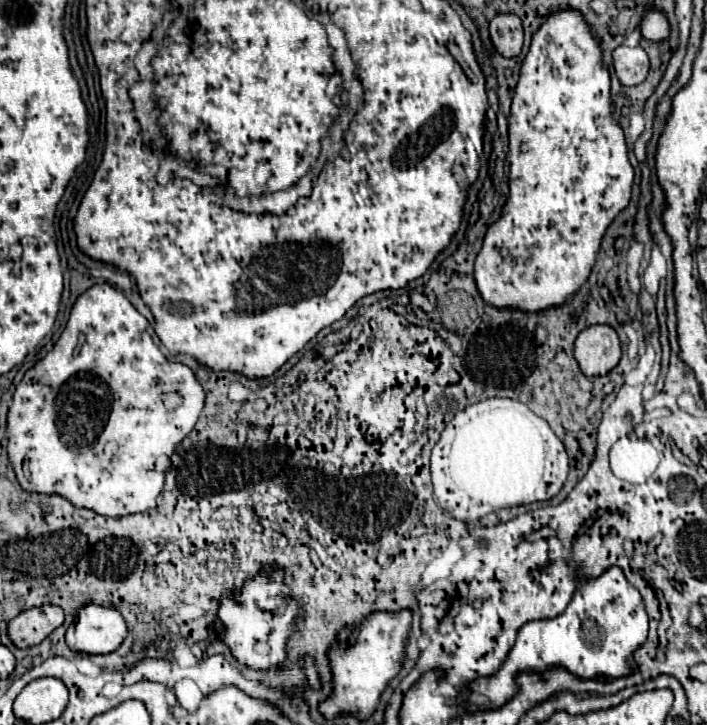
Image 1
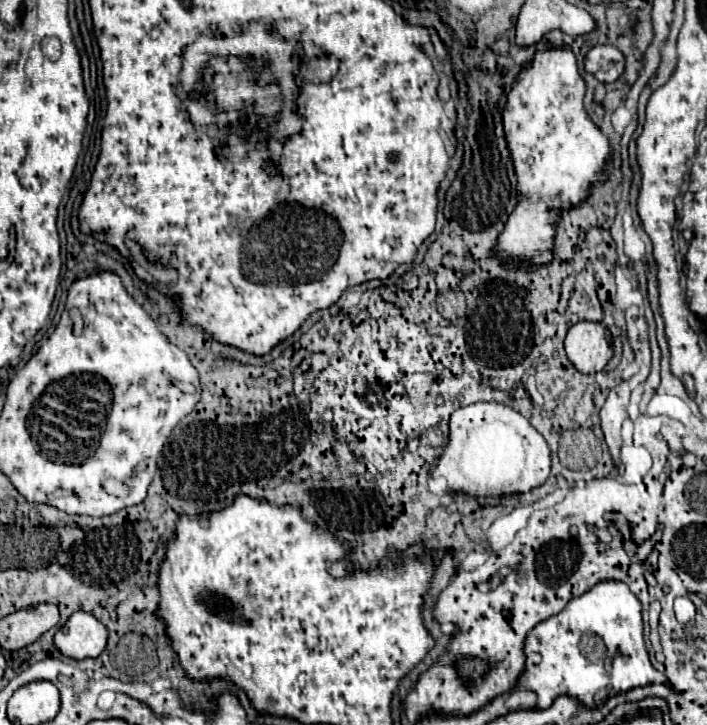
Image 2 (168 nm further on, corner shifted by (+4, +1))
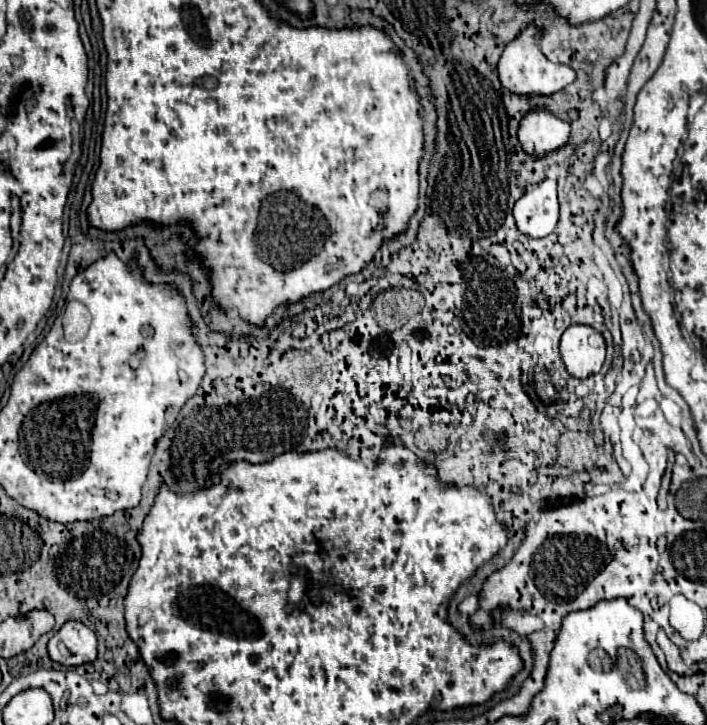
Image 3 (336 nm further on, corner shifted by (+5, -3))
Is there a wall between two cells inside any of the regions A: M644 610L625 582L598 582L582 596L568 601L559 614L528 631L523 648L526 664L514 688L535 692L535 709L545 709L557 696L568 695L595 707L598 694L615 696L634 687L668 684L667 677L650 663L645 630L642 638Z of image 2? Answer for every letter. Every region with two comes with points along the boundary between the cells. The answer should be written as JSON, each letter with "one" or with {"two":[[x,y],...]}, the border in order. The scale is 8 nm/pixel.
{"A":"one"}

